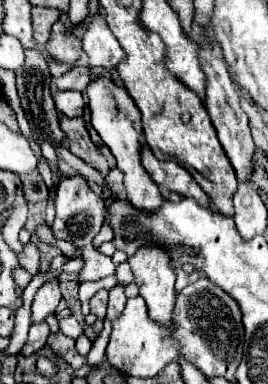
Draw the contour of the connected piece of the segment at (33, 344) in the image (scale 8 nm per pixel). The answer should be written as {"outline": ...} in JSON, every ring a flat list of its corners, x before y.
{"outline":[[40,321,40,323,32,323,30,327,30,335,28,335,28,341,22,349,22,355,32,355,36,351,40,351,44,345,46,345,46,337,50,335,50,329,46,325,46,321]]}

